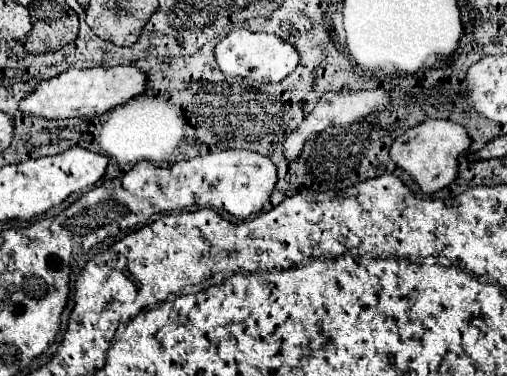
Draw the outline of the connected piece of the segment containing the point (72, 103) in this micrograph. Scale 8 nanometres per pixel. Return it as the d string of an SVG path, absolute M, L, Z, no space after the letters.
M136 66L114 68L70 68L56 78L40 82L36 90L20 102L20 110L26 116L42 118L94 118L108 112L114 106L126 104L130 98L140 96L146 90L146 74Z

